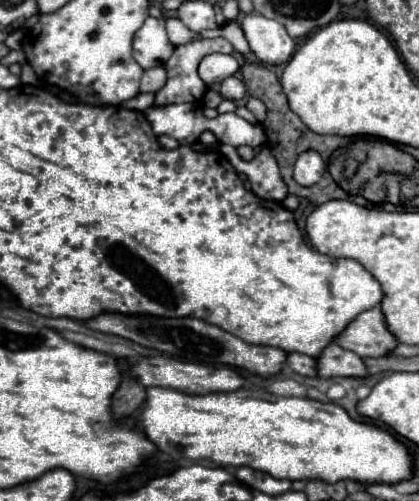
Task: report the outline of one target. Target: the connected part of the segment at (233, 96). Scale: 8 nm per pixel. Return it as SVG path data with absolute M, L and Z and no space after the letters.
M229 76L229 78L225 78L225 80L221 82L219 92L221 92L221 96L227 98L227 100L239 100L239 98L245 96L247 90L245 90L245 84L241 82L239 76Z

